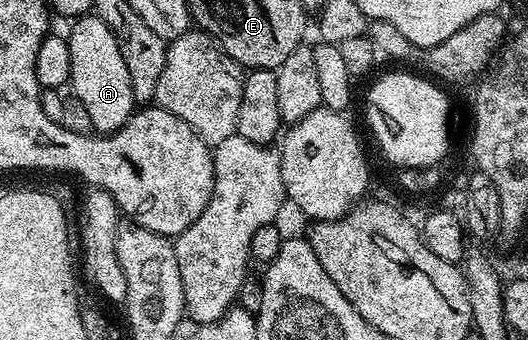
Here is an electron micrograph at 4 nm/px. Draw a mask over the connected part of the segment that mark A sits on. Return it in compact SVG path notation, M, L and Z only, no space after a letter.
M82 16L72 23L67 31L71 48L71 76L69 86L72 97L83 100L87 113L91 116L93 130L98 135L114 134L119 127L135 113L135 103L131 92L131 76L123 61L123 52L107 28L107 24L96 16Z

